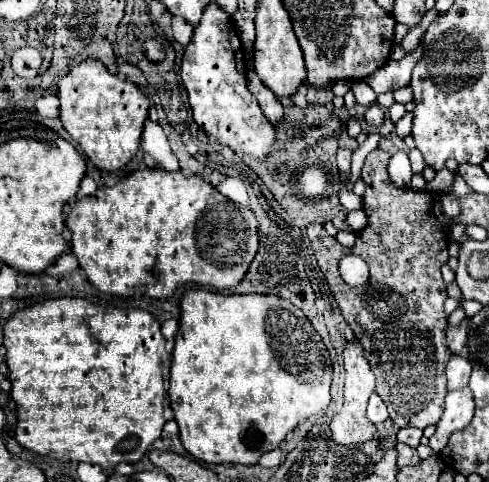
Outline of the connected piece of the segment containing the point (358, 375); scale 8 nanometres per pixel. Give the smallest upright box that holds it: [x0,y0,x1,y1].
[331,342,375,444]

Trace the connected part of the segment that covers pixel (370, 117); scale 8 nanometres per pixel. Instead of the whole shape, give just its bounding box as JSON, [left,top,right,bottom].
[365,104,385,124]

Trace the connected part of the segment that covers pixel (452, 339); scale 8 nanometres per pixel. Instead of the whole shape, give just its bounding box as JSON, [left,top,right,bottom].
[447,320,469,358]

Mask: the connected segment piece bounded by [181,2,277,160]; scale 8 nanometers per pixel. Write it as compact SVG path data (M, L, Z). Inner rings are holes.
M211 2L199 24L201 26L195 28L181 60L181 80L187 88L195 122L219 146L255 154L259 160L269 158L277 142L275 126L265 118L257 98L247 88L245 54L231 18L227 18L227 14Z

